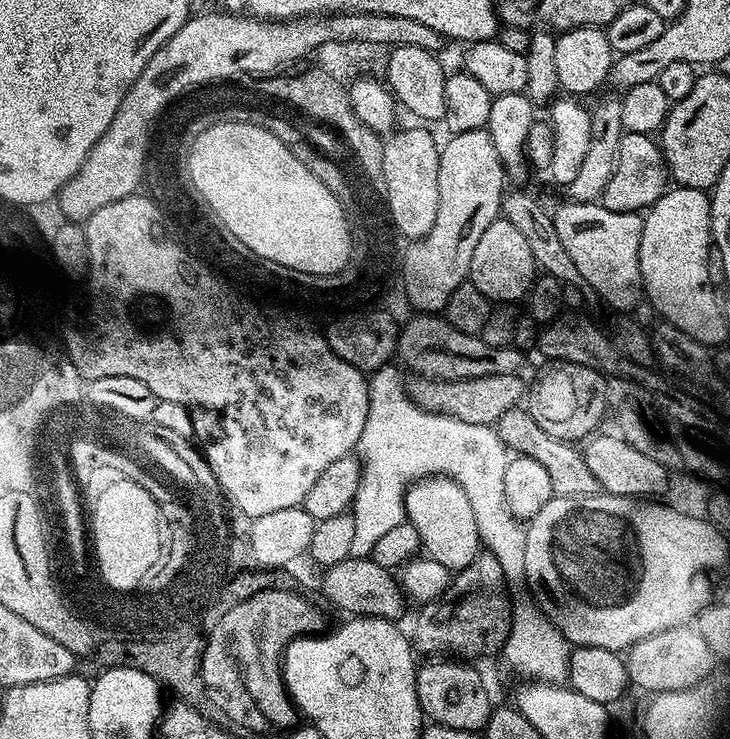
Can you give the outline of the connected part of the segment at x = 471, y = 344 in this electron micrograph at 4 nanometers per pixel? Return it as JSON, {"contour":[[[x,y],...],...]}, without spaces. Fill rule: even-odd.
{"contour":[[[417,313],[401,327],[397,335],[397,357],[415,375],[428,380],[469,380],[490,377],[491,374],[518,374],[524,364],[519,347],[507,344],[490,346],[479,335],[458,330],[454,325],[435,313]]]}

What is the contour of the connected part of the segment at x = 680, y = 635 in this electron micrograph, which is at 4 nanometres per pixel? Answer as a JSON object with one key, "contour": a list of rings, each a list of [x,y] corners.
{"contour":[[[671,628],[658,634],[650,634],[650,638],[642,638],[634,642],[623,653],[624,674],[627,683],[637,684],[647,694],[682,690],[700,683],[705,679],[708,667],[714,664],[714,657],[707,646],[698,638],[694,628]]]}

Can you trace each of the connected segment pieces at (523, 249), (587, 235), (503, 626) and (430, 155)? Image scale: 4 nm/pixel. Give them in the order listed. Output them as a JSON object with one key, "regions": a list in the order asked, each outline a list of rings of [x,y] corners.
{"regions":[[[[497,218],[482,230],[482,238],[478,238],[478,246],[474,246],[474,258],[470,258],[468,276],[470,283],[490,302],[496,300],[520,300],[527,297],[538,267],[531,256],[530,245],[508,220]]],[[[567,202],[560,204],[551,213],[558,235],[569,251],[574,265],[578,266],[583,283],[596,292],[612,308],[632,308],[636,299],[641,299],[640,283],[640,243],[642,242],[642,226],[644,216],[640,212],[619,212],[610,210],[603,202]]],[[[480,550],[470,566],[455,573],[451,577],[447,591],[441,593],[436,600],[421,603],[420,613],[412,620],[410,643],[413,653],[424,655],[424,658],[468,658],[464,656],[484,656],[487,652],[503,649],[504,640],[512,622],[509,597],[504,597],[504,570],[499,560],[490,550]]],[[[397,127],[383,141],[382,170],[391,185],[392,207],[405,232],[425,233],[434,226],[434,218],[438,218],[438,162],[440,161],[441,145],[427,132],[427,127]]]]}

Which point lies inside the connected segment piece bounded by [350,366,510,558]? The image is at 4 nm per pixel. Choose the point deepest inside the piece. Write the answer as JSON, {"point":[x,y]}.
{"point":[400,443]}

